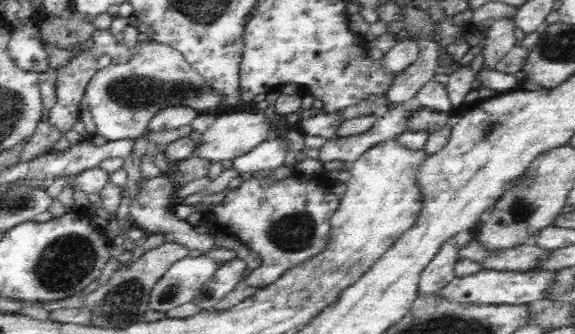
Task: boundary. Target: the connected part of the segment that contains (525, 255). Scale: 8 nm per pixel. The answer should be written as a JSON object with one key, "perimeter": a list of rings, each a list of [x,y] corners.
{"perimeter":[[[481,221],[469,229],[471,239],[463,247],[459,247],[456,263],[475,262],[491,270],[519,270],[535,262],[544,253],[543,248],[536,249],[526,245],[525,242],[513,246],[489,248],[483,245],[478,236],[480,229]]]}

